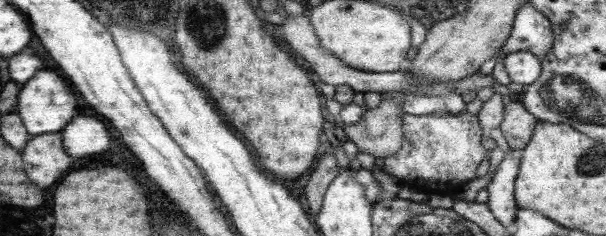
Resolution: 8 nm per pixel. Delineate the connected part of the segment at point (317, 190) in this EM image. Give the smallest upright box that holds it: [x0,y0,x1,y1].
[304,150,339,215]

